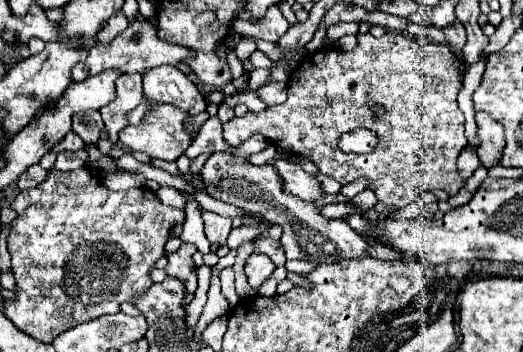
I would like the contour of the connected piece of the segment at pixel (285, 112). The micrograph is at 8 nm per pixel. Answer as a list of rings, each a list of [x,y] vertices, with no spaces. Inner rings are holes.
[[[387,32],[383,38],[373,38],[371,34],[361,34],[357,48],[351,52],[327,48],[307,54],[295,72],[291,72],[287,100],[283,104],[269,106],[263,112],[247,112],[241,118],[231,118],[223,124],[223,140],[229,146],[237,146],[251,134],[261,134],[265,140],[285,152],[309,156],[317,164],[319,172],[341,184],[347,184],[359,176],[367,176],[371,180],[371,188],[379,194],[379,202],[375,206],[379,216],[387,216],[391,208],[399,210],[415,202],[425,190],[439,188],[453,196],[463,186],[463,180],[455,172],[455,160],[467,146],[463,134],[463,112],[455,100],[457,92],[461,90],[461,74],[453,62],[455,54],[449,50],[449,46],[429,42],[425,36]],[[355,128],[369,128],[377,134],[383,134],[383,140],[369,154],[345,154],[337,148],[337,140],[343,132]]]

